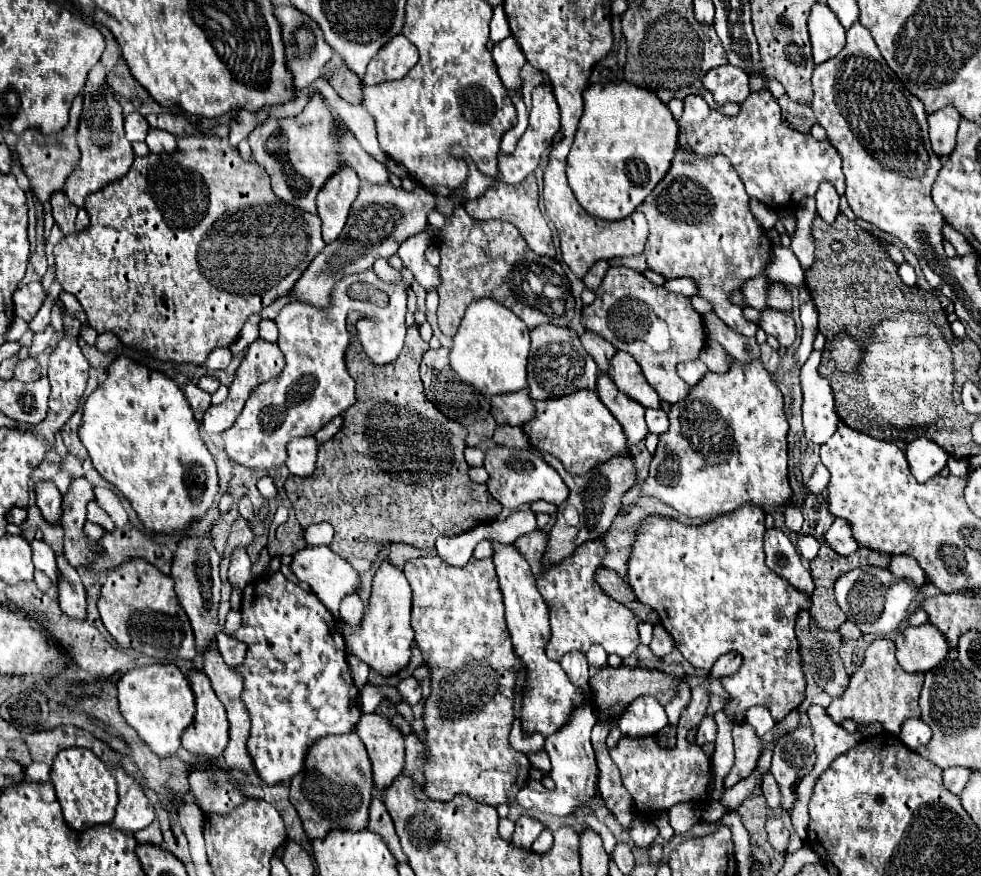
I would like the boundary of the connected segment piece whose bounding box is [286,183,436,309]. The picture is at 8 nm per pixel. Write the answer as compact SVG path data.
M362 185L340 237L328 243L322 253L314 257L314 261L308 265L308 269L302 273L302 277L286 297L308 303L316 309L328 309L336 281L370 269L378 257L390 259L392 255L396 255L404 239L424 231L424 227L428 225L428 213L434 209L436 197L420 185L410 193L392 185Z

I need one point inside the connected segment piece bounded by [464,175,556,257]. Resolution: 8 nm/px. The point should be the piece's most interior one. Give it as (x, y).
(518, 204)

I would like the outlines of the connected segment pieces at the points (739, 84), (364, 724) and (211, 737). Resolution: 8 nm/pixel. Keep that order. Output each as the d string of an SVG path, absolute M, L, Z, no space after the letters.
M732 65L710 69L704 75L704 87L714 95L718 105L724 105L728 101L742 103L744 97L748 97L748 75L742 69L736 69Z
M364 713L360 717L360 725L356 725L356 733L368 749L376 789L388 789L388 785L392 785L392 781L402 773L404 767L402 733L396 727L392 727L386 717L380 717L378 713Z
M190 669L188 681L196 695L196 715L182 735L182 747L194 755L218 757L228 745L228 719L224 705L216 697L206 673Z

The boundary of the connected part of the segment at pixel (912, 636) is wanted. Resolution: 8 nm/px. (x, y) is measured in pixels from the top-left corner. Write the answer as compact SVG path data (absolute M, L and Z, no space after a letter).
M920 625L920 627L906 627L902 633L902 639L896 643L896 659L906 671L930 671L936 665L940 665L948 651L948 639L938 631L932 629L932 625Z

